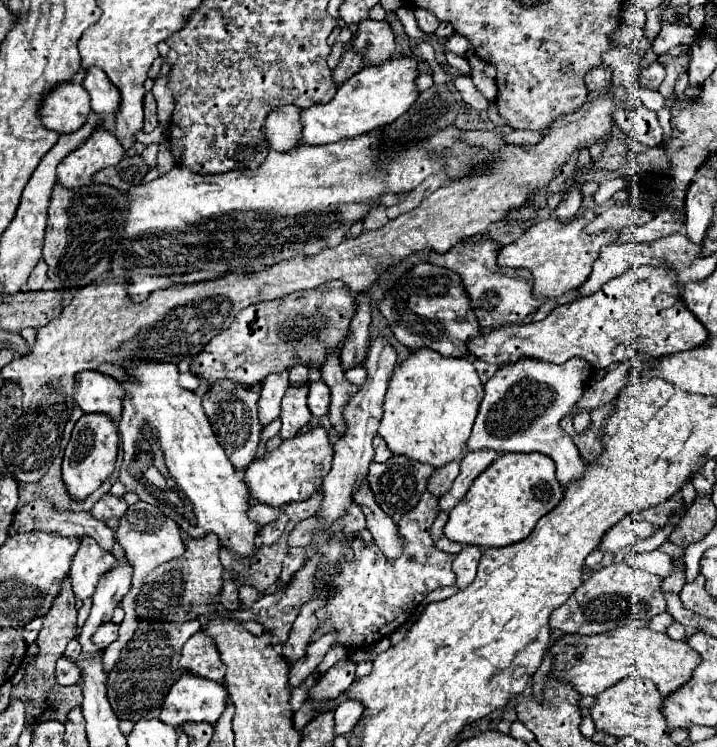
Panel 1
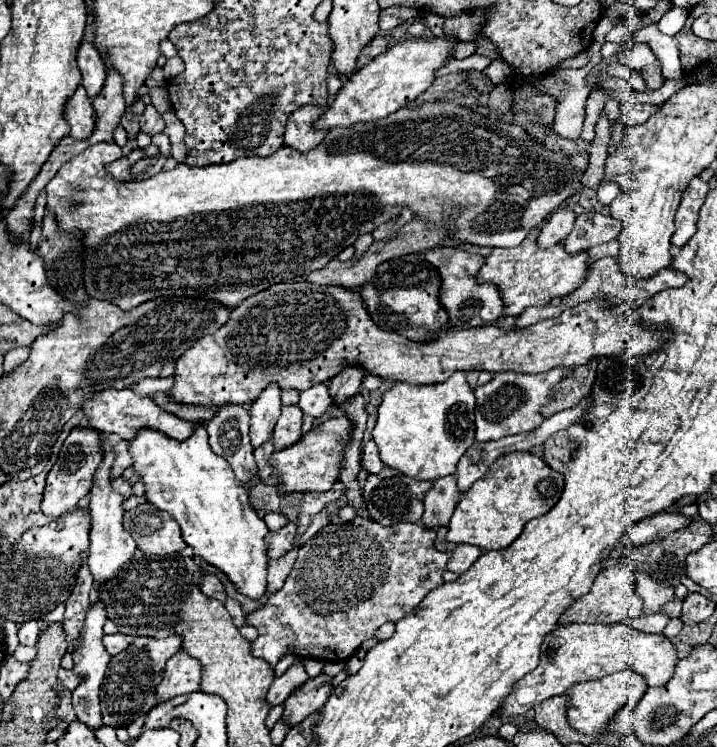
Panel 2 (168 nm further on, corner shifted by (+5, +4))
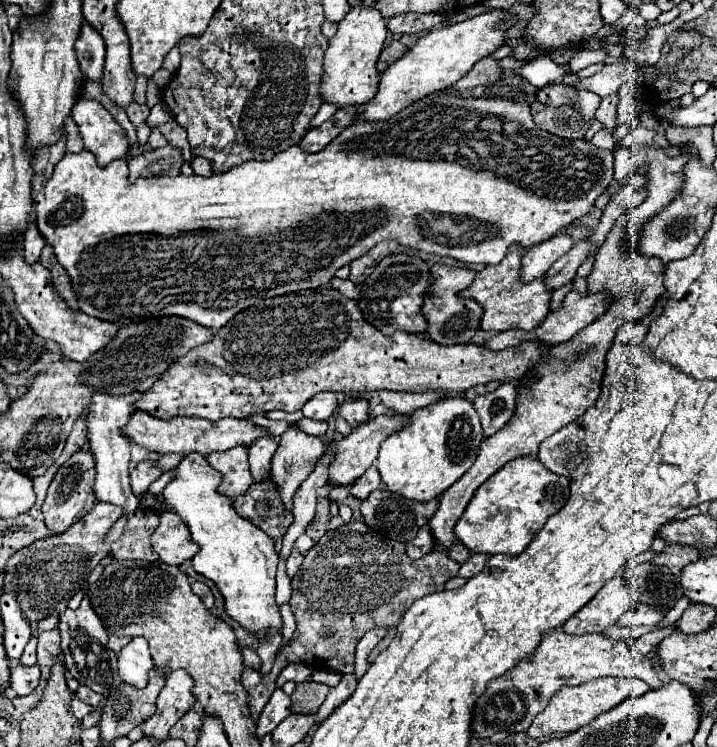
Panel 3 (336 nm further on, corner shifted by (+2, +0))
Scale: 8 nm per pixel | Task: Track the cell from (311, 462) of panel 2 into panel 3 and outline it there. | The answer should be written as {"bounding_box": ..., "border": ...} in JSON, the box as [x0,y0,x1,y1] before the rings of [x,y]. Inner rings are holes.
{"bounding_box":[329,414,409,486],"border":[[[395,414],[395,416],[377,416],[375,420],[369,420],[369,422],[361,424],[359,428],[355,428],[347,438],[337,440],[335,442],[337,444],[337,454],[335,454],[335,460],[329,466],[329,482],[335,484],[335,486],[353,484],[373,464],[373,460],[377,458],[381,442],[387,436],[391,436],[393,432],[401,430],[407,422],[409,422],[409,416],[401,416],[401,414]]]}

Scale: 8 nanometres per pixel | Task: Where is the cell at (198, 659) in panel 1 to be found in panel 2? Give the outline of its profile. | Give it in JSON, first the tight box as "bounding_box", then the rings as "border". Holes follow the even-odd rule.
{"bounding_box":[156,648,202,702],"border":[[[180,648],[168,660],[164,678],[156,688],[158,702],[170,700],[178,694],[190,694],[194,690],[200,690],[200,680],[202,680],[202,664]]]}

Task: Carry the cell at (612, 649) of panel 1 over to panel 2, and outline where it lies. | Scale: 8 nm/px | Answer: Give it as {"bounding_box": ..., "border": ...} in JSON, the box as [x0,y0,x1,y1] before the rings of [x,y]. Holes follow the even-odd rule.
{"bounding_box":[500,622,678,716],"border":[[[624,622],[608,626],[598,624],[558,626],[544,638],[538,668],[526,674],[514,686],[512,694],[500,706],[500,712],[504,712],[506,716],[524,714],[542,700],[552,698],[556,694],[564,694],[574,684],[598,680],[620,670],[634,670],[642,674],[648,686],[664,686],[672,678],[676,664],[678,664],[676,646],[670,642],[670,638],[662,634],[646,634],[630,628]]]}

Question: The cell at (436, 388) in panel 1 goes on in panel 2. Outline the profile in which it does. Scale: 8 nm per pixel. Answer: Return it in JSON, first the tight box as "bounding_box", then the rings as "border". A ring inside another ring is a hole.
{"bounding_box":[372,372,476,480],"border":[[[454,372],[454,376],[440,384],[412,386],[406,382],[394,382],[382,396],[378,420],[372,430],[382,462],[418,480],[436,480],[438,476],[454,474],[460,456],[470,448],[470,444],[474,444],[474,404],[476,396],[466,380],[466,372]]]}

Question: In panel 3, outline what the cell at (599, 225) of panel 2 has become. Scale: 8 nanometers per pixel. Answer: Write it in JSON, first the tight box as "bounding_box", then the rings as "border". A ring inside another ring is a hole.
{"bounding_box":[545,240,591,292],"border":[[[587,240],[577,242],[565,256],[561,256],[561,260],[557,260],[553,264],[553,268],[549,268],[549,272],[545,276],[545,286],[553,292],[553,290],[573,282],[575,272],[583,264],[583,260],[587,258],[589,250],[591,250],[591,244]]]}

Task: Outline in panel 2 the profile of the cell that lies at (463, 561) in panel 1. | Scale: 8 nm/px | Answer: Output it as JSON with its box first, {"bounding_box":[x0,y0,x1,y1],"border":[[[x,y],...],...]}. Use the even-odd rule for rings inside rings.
{"bounding_box":[448,544,482,574],"border":[[[458,544],[452,552],[452,558],[448,560],[448,570],[462,574],[466,572],[482,554],[482,550],[478,546],[470,546],[470,544]]]}

